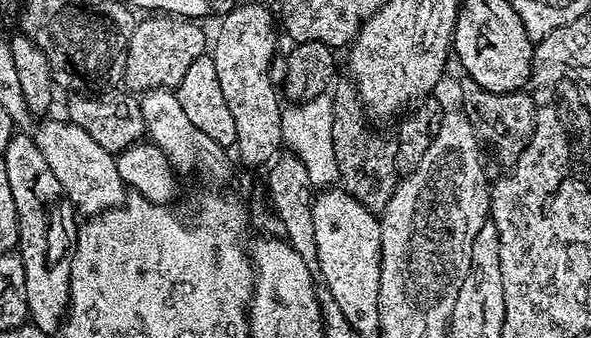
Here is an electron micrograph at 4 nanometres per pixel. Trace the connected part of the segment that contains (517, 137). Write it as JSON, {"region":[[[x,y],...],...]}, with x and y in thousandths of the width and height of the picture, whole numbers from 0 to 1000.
{"region":[[[782,225],[778,320],[794,346],[802,388],[814,411],[829,405],[841,453],[856,476],[856,491],[865,494],[875,476],[875,464],[895,429],[898,399],[905,388],[905,305],[902,278],[895,269],[873,275],[839,275],[810,257],[797,231]]]}

